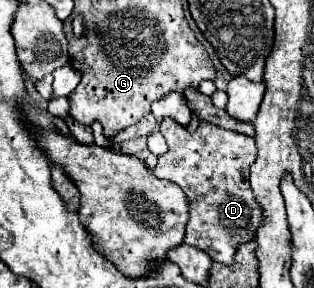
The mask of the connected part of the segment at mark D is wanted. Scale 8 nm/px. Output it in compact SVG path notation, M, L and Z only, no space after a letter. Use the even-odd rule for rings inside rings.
M168 117L160 123L160 133L168 143L168 151L158 157L152 173L176 183L190 203L184 243L212 255L212 261L230 265L236 249L244 241L250 241L262 223L260 205L248 183L250 165L256 161L254 137L220 129L208 121L200 121L198 129L188 133L186 127Z

